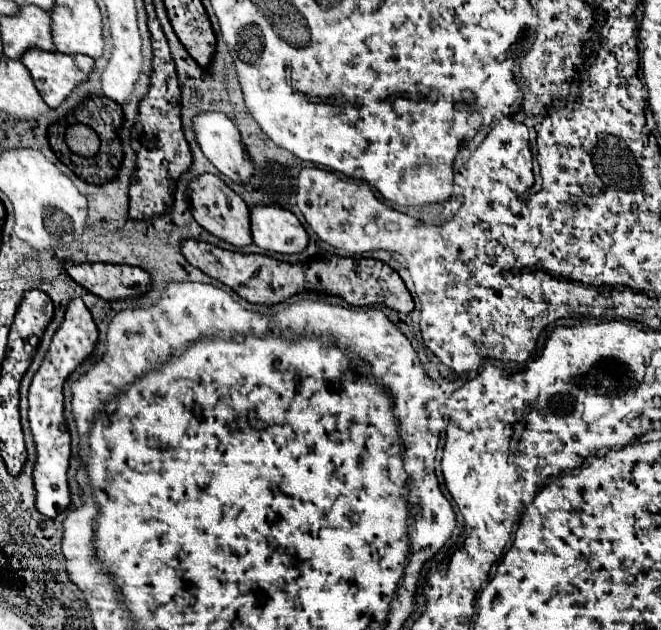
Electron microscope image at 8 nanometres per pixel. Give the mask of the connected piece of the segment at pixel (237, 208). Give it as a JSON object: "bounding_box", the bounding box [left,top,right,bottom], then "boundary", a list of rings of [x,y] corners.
{"bounding_box":[188,175,252,247],"boundary":[[[202,175],[198,179],[192,179],[190,193],[188,193],[190,211],[198,225],[202,225],[208,233],[216,235],[218,239],[236,245],[236,247],[248,247],[252,245],[252,233],[250,233],[250,209],[248,205],[220,179],[214,175]]]}

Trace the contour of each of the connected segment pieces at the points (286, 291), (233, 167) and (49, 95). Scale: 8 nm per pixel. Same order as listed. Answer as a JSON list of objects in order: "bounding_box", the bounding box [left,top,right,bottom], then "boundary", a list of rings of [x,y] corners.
[{"bounding_box":[182,241,306,305],"boundary":[[[200,241],[184,243],[182,253],[188,259],[188,263],[198,267],[202,273],[222,281],[232,291],[236,291],[242,299],[246,299],[248,303],[254,303],[254,305],[276,305],[276,303],[288,301],[292,295],[302,293],[306,289],[306,271],[302,265],[280,263],[266,255],[232,253],[232,251],[214,247],[210,243],[200,243]]]},{"bounding_box":[194,113,254,183],"boundary":[[[200,113],[194,121],[194,131],[196,131],[196,141],[200,143],[200,149],[204,151],[204,155],[212,161],[212,165],[226,175],[228,179],[232,179],[234,183],[248,183],[254,175],[254,163],[248,157],[246,145],[240,137],[240,131],[236,129],[236,125],[220,113]]]},{"bounding_box":[22,51,94,109],"boundary":[[[28,51],[22,55],[22,63],[28,67],[38,93],[48,107],[56,109],[64,99],[72,95],[76,87],[88,81],[94,71],[94,59],[86,55],[64,55],[46,51]]]}]

